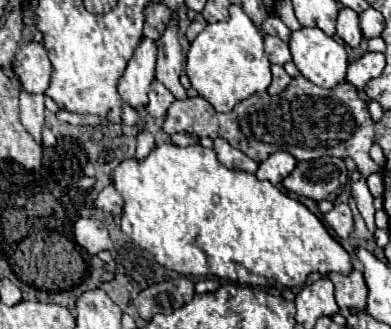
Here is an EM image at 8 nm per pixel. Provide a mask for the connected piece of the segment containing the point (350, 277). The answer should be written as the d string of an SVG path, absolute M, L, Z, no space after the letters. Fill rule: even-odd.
M354 269L348 275L340 273L328 273L328 279L336 287L336 303L342 309L364 309L366 307L366 295L368 287L362 279L362 273Z

